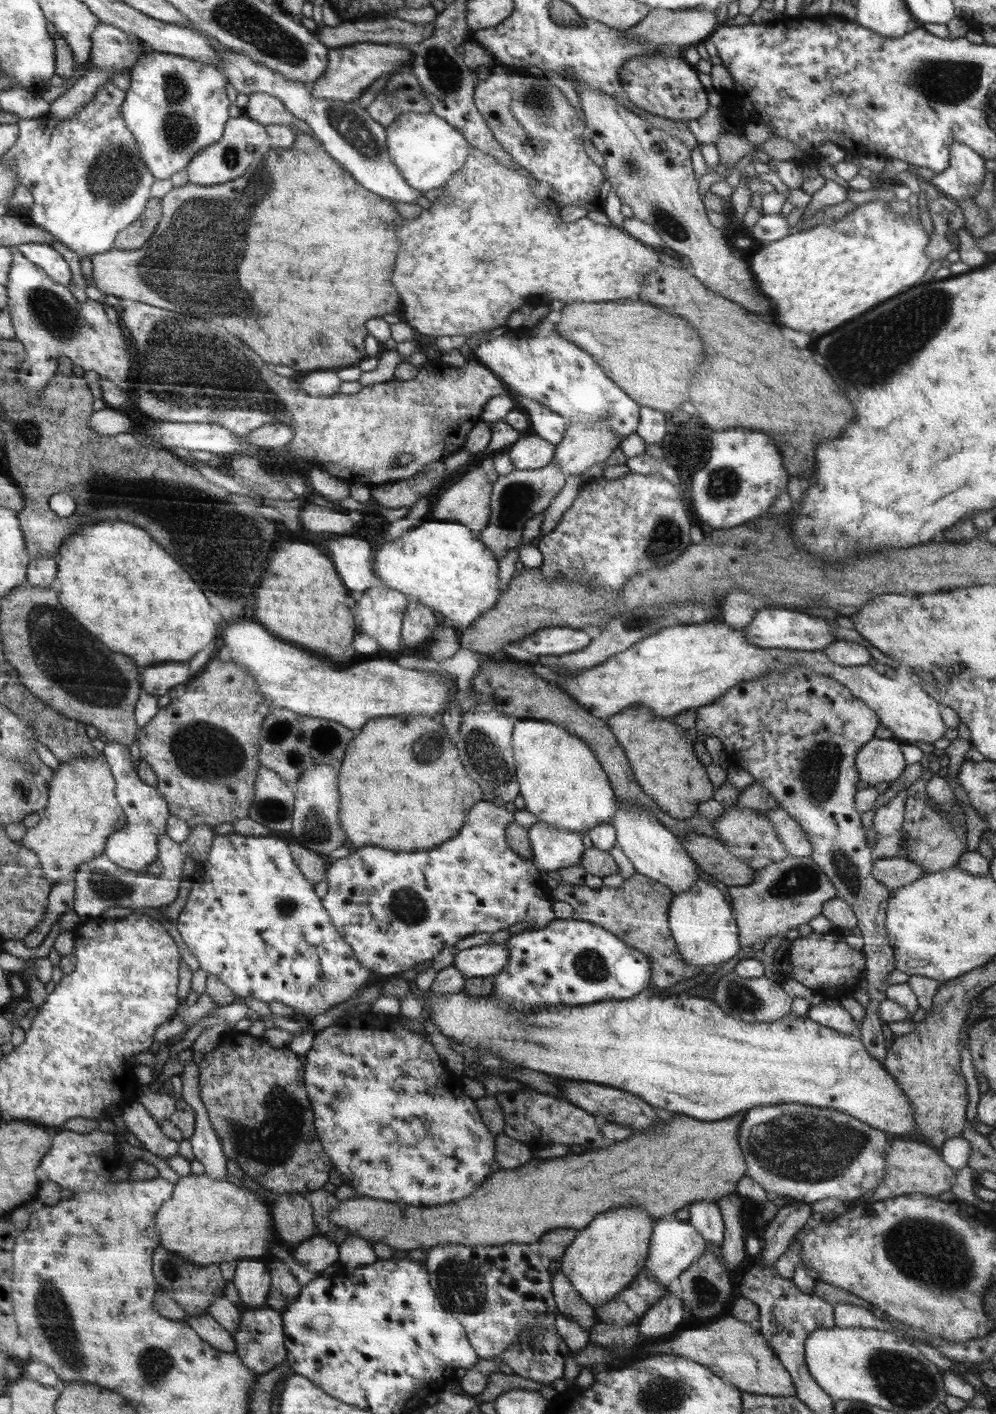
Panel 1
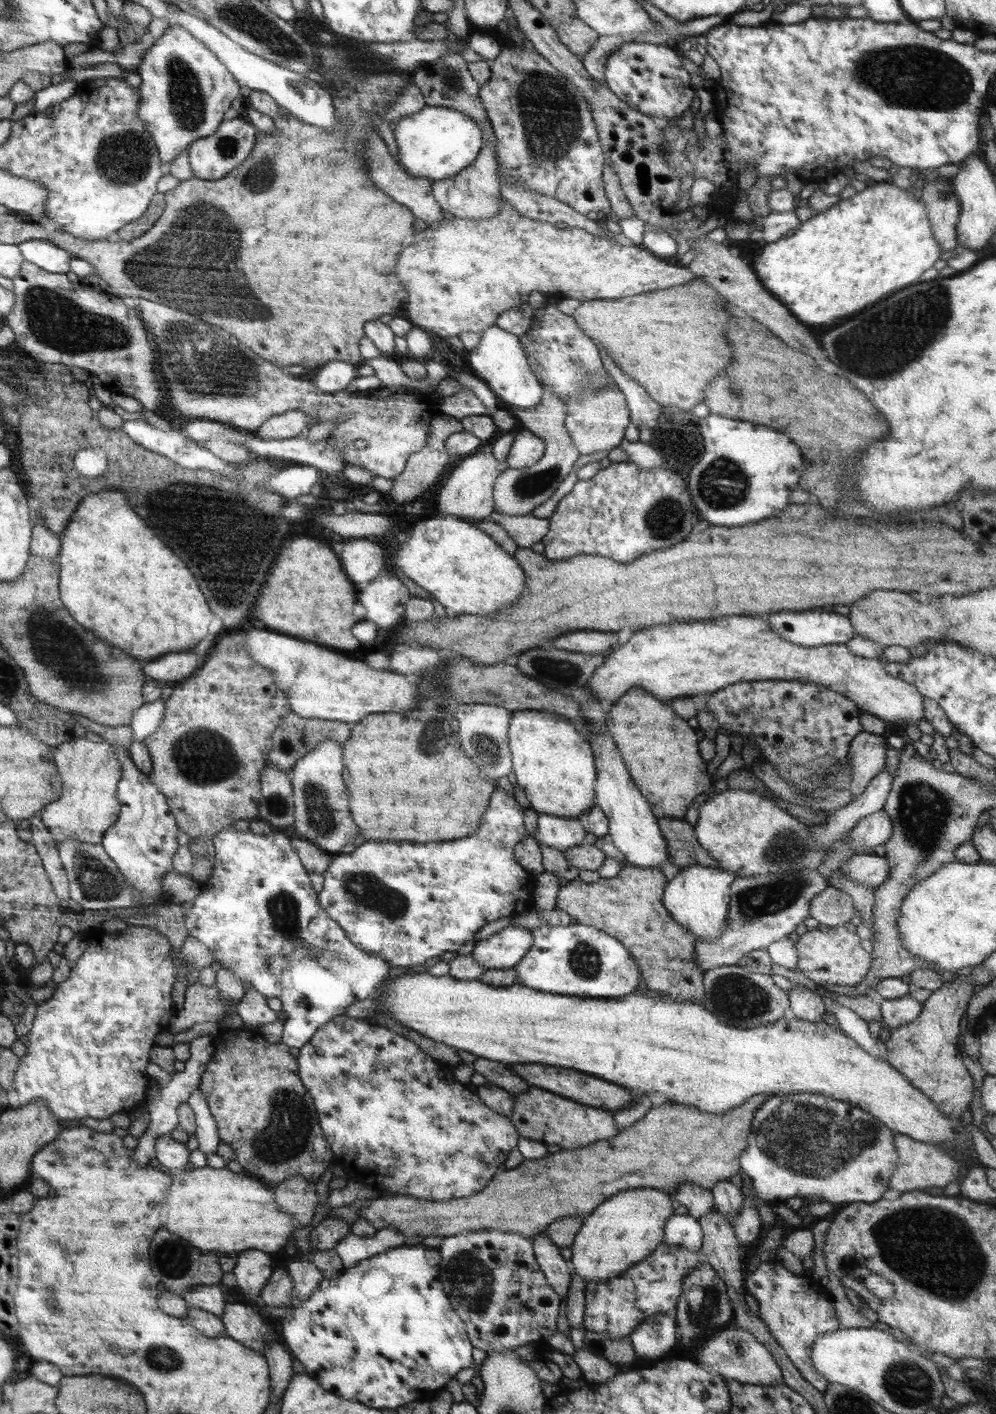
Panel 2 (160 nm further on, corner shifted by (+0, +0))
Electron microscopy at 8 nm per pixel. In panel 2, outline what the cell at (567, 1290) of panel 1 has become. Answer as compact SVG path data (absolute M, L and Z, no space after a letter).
M545 1232L533 1239L533 1251L536 1253L537 1263L541 1265L549 1283L553 1285L559 1296L566 1300L572 1275L570 1266L562 1257L560 1249L556 1243L551 1242Z

